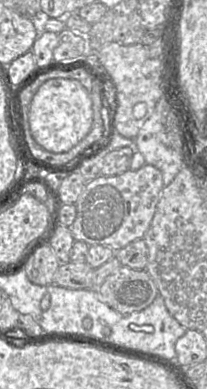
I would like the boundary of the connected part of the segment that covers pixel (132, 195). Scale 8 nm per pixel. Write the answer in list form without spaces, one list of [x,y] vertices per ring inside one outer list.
[[[149,164],[115,176],[98,176],[86,184],[74,203],[77,213],[70,226],[74,240],[89,245],[107,245],[118,251],[130,242],[142,239],[150,226],[163,187],[161,171]]]

